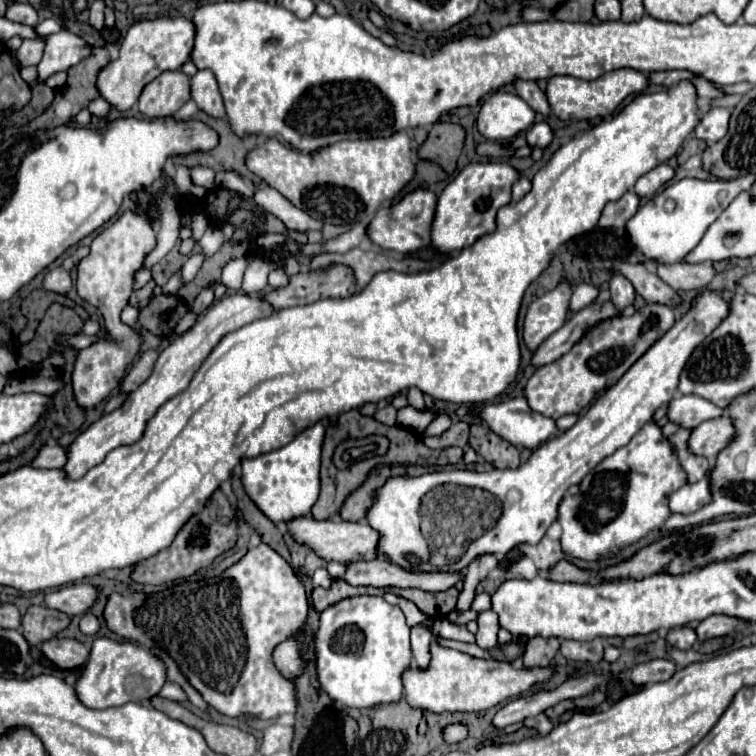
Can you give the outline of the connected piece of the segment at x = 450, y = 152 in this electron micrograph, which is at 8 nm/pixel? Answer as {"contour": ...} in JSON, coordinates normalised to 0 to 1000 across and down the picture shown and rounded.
{"contour":[[[579,160],[566,173],[563,187],[553,194],[553,208],[579,216],[595,231],[603,224],[611,192],[614,192],[614,171],[595,160]]]}

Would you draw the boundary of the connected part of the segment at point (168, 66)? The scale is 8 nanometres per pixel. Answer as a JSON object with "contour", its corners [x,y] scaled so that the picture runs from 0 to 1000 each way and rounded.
{"contour":[[[235,20],[235,22],[209,22],[204,28],[185,28],[185,30],[177,30],[167,49],[161,52],[159,57],[159,73],[153,81],[146,81],[132,97],[130,97],[130,107],[127,107],[127,115],[132,120],[132,126],[146,136],[146,142],[153,142],[156,147],[169,147],[185,128],[188,118],[193,110],[198,110],[201,104],[206,104],[212,97],[217,94],[230,94],[230,91],[238,91],[251,75],[249,70],[254,67],[254,60],[257,60],[257,38],[254,38],[254,28],[243,20]]]}

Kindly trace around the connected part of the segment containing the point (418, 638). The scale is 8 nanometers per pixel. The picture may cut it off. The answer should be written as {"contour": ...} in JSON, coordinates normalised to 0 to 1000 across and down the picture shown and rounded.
{"contour":[[[548,827],[542,837],[545,848],[545,866],[553,880],[566,880],[566,853],[569,853],[569,835],[563,827]]]}

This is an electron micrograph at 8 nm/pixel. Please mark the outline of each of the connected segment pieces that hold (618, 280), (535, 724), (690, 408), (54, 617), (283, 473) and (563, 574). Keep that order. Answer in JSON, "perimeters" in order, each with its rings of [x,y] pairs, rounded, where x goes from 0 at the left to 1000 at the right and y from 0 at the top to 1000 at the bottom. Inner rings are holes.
{"perimeters":[[[[807,356],[807,358],[810,358],[810,366],[807,366],[807,388],[810,388],[810,393],[807,396],[815,403],[815,409],[823,411],[828,403],[839,401],[839,380],[825,364],[815,361],[812,356]]],[[[714,943],[714,946],[709,946],[709,948],[693,951],[693,959],[709,964],[714,972],[725,972],[725,970],[730,967],[730,956],[728,956],[728,951],[725,951],[720,943]]],[[[897,522],[884,533],[884,554],[905,567],[918,567],[929,557],[947,554],[958,544],[939,530],[931,530],[921,522]]],[[[37,803],[34,813],[29,816],[29,840],[37,851],[50,853],[56,848],[63,848],[82,832],[87,832],[93,824],[93,816],[87,811],[63,806],[63,803]]],[[[421,557],[397,570],[381,589],[362,594],[352,602],[317,610],[323,649],[360,692],[384,689],[386,684],[410,679],[423,652],[421,623],[423,623],[426,583],[429,583],[429,562],[426,557]]],[[[741,742],[735,753],[728,753],[728,766],[733,769],[762,769],[762,771],[775,771],[783,763],[783,758],[765,753],[762,747],[751,742]]]]}

